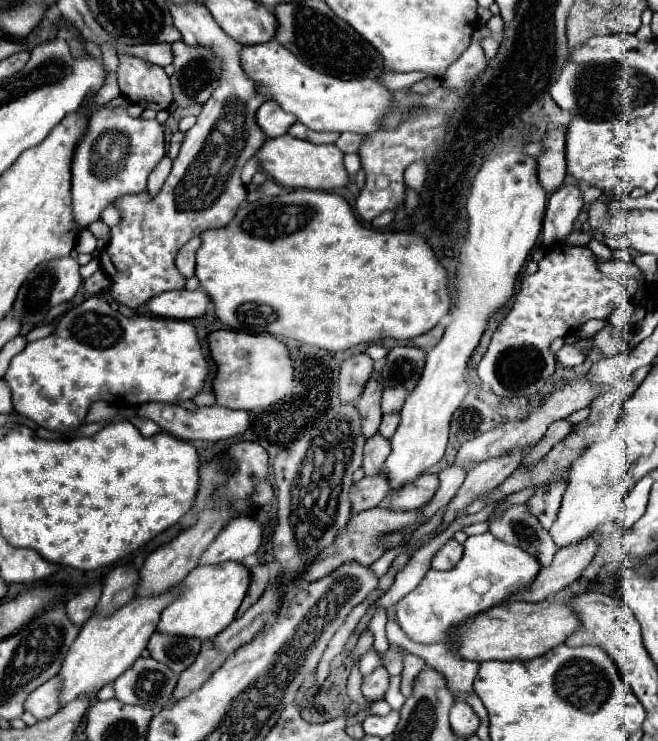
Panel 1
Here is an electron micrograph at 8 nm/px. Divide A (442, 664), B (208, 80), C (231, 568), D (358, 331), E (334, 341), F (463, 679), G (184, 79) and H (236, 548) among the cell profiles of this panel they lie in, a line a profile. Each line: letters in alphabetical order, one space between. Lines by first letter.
A F
B G
C
D E
H

